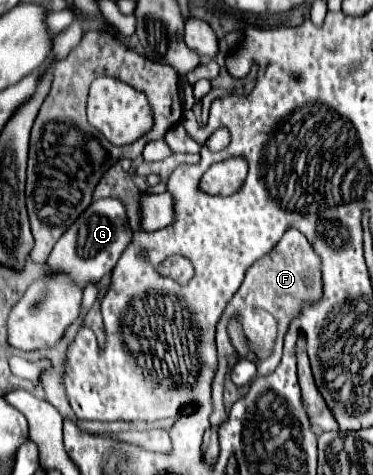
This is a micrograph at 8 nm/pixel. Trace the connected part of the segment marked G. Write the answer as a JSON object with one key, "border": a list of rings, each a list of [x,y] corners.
{"border":[[[101,199],[93,201],[91,207],[61,235],[53,247],[47,267],[51,271],[61,271],[71,279],[77,279],[81,287],[87,287],[91,281],[99,281],[103,275],[111,273],[117,265],[121,253],[131,243],[131,229],[127,223],[125,203],[121,199]]]}

